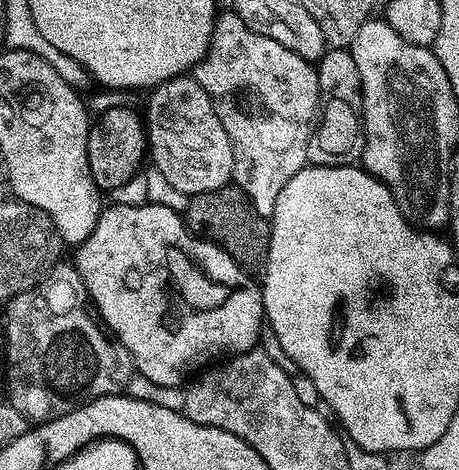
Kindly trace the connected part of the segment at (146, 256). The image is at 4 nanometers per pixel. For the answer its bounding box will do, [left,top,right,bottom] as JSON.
[74,203,266,386]

